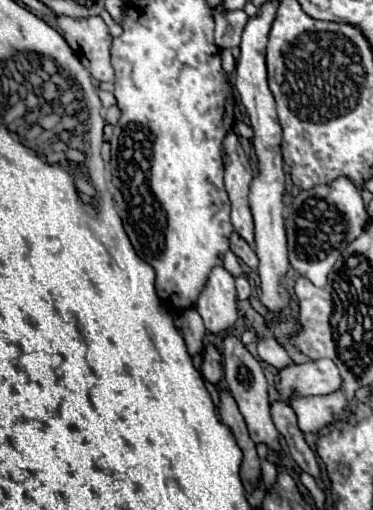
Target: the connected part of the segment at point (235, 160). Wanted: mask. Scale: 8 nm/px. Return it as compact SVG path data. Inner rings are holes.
M229 132L223 138L221 152L225 168L225 190L231 200L231 222L237 234L253 246L253 216L249 212L249 184L253 180L251 164L235 132Z

